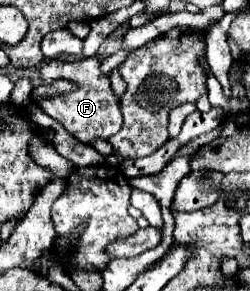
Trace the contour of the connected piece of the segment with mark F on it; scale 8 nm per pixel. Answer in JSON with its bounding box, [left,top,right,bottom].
[35,56,121,144]

